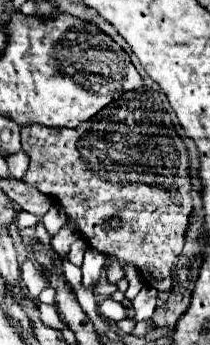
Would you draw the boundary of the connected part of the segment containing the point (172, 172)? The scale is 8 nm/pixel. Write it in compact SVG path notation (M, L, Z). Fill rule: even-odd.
M142 87L142 89L136 89L136 91L130 91L130 93L122 93L118 99L114 99L108 107L104 107L100 113L100 117L94 117L90 121L84 121L80 127L76 129L48 129L48 127L42 127L42 125L26 125L22 127L22 151L30 157L30 167L26 171L26 177L24 181L32 187L36 187L40 193L56 199L56 203L64 209L68 221L76 227L78 233L82 233L84 241L104 253L104 255L114 255L118 257L120 265L126 265L126 263L134 263L140 273L142 273L142 279L148 287L154 287L158 291L170 291L172 289L172 261L174 257L178 257L182 253L182 247L184 247L184 237L186 237L186 231L188 231L188 219L192 215L192 199L190 199L190 165L188 165L188 153L186 153L186 145L182 141L182 137L176 133L174 129L174 123L170 119L170 115L166 113L166 109L162 107L162 101L160 101L160 95L154 91L154 89L148 89L148 87ZM116 171L126 171L126 181L124 183L118 183L118 177L114 175ZM108 219L120 219L120 225L116 229L110 229L106 227L104 223Z

